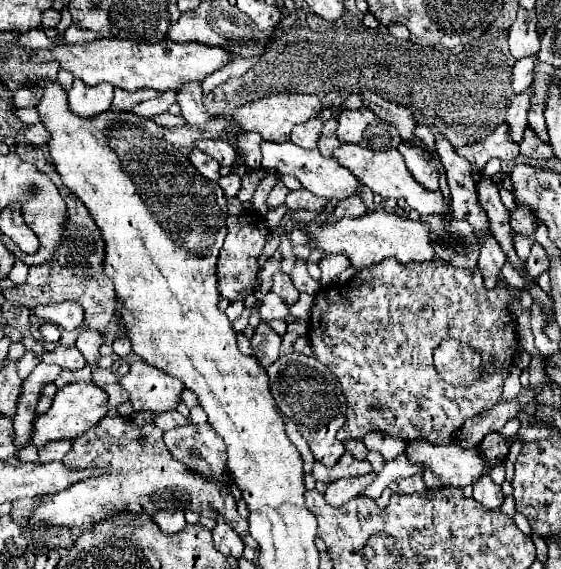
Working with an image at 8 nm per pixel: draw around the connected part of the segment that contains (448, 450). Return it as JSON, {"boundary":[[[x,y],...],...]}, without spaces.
{"boundary":[[[416,438],[406,444],[406,458],[410,464],[418,464],[424,470],[434,472],[444,486],[464,488],[482,476],[482,460],[474,450],[460,448],[456,444],[432,444],[426,438]]]}

